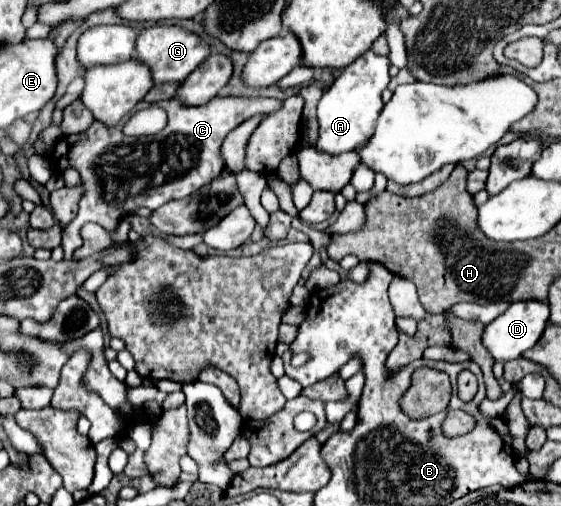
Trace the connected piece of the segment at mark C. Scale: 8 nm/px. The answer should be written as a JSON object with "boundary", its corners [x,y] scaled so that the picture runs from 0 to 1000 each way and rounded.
{"boundary":[[[381,192],[374,196],[367,208],[353,208],[353,211],[324,211],[314,196],[303,200],[289,200],[285,211],[299,223],[299,247],[278,263],[278,267],[264,267],[264,271],[225,271],[217,263],[217,251],[225,243],[225,235],[217,235],[210,243],[210,251],[189,259],[189,251],[182,251],[182,243],[164,243],[153,259],[139,263],[139,267],[114,267],[93,298],[93,318],[100,326],[103,338],[118,338],[121,330],[135,334],[146,350],[146,366],[150,366],[150,389],[143,393],[143,417],[135,425],[135,433],[114,449],[111,457],[111,492],[114,492],[114,516],[125,516],[128,500],[135,492],[143,492],[150,484],[150,472],[143,464],[143,453],[153,441],[175,441],[182,445],[193,460],[203,460],[217,437],[217,425],[235,425],[242,413],[250,409],[264,409],[264,413],[282,413],[299,397],[310,393],[328,393],[342,381],[349,381],[357,370],[371,366],[378,354],[385,354],[399,330],[399,318],[392,310],[392,287],[399,279],[399,271],[424,251],[428,243],[435,243],[439,235],[453,231],[453,227],[478,227],[488,223],[503,211],[503,200],[496,196],[428,196],[428,192]]]}

